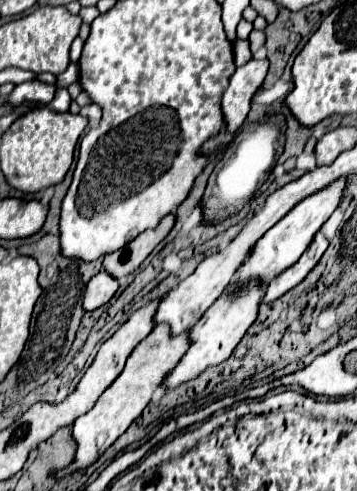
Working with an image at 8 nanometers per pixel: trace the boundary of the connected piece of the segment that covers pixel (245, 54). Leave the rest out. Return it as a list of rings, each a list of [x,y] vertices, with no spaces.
[[[237,38],[234,44],[234,55],[236,66],[247,63],[252,58],[249,41]]]

